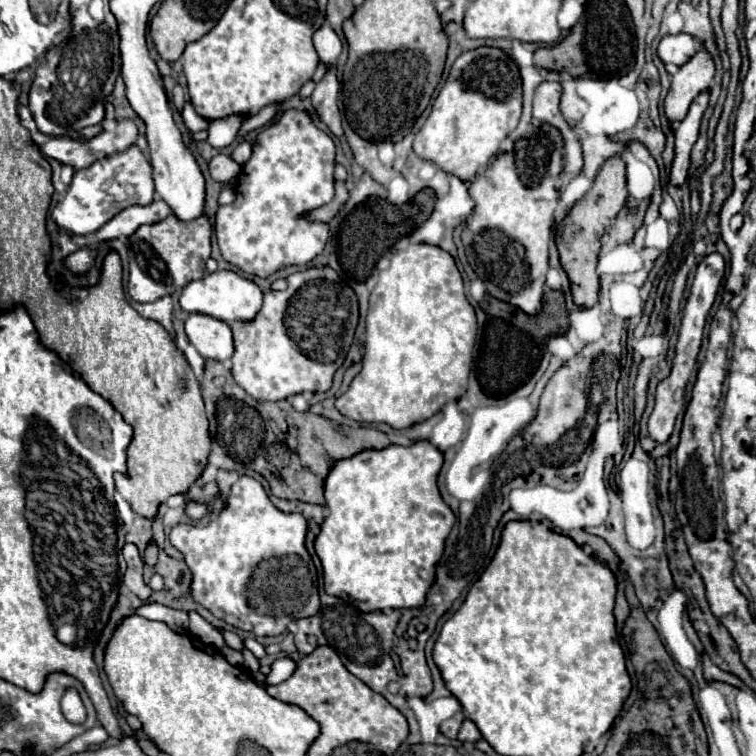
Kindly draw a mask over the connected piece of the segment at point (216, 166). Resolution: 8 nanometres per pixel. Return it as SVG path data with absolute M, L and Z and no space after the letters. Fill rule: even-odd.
M219 153L209 161L209 171L215 181L229 183L231 179L235 179L241 173L241 167L233 161L233 157L229 153Z

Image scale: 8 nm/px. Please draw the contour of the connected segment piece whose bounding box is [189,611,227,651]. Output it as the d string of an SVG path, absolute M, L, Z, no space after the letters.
M189 611L189 631L201 641L205 643L207 647L213 647L217 651L225 649L227 643L225 643L225 637L219 629L215 629L211 623L207 623L197 611Z

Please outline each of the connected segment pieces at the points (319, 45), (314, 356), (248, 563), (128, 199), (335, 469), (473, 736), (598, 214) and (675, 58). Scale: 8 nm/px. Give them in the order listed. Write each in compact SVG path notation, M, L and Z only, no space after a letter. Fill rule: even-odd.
M325 21L319 31L313 35L313 43L315 43L315 49L317 49L317 55L319 59L329 67L329 65L335 65L337 63L337 57L341 53L341 41L337 37L337 33L333 31L333 27Z
M325 265L307 267L289 275L285 291L267 291L263 297L265 303L255 319L231 323L235 339L231 373L235 383L259 401L281 401L295 393L327 391L331 387L335 371L345 361L359 323L359 301L355 291L343 281L343 277L335 269Z
M243 475L227 497L227 507L205 527L175 525L169 539L183 553L193 573L191 593L197 603L225 623L253 635L279 635L289 621L311 617L319 611L317 571L305 549L307 521L299 513L279 511L259 481ZM267 587L267 603L261 597L249 601L249 591ZM259 609L299 609L293 615L273 615Z
M131 145L127 151L121 151L113 157L95 161L93 165L79 169L63 197L53 209L53 219L59 227L67 229L73 235L87 235L105 225L115 213L129 205L149 205L153 201L153 175L151 163L145 153Z
M415 441L407 447L403 445L389 445L381 451L375 451L375 449L365 449L365 451L359 451L357 455L353 457L347 457L347 459L339 459L333 463L329 475L325 477L325 505L329 509L329 515L325 517L323 525L321 525L321 531L315 539L315 551L321 559L321 565L323 565L323 579L325 579L325 591L329 595L337 595L337 597L349 597L353 601L361 601L365 605L357 605L363 613L367 611L381 611L381 609L397 609L397 607L419 607L423 605L425 601L425 593L427 589L431 587L433 583L433 577L435 577L435 563L439 561L441 553L443 553L443 543L447 539L447 533L451 531L453 523L455 523L455 515L453 511L443 503L441 495L439 495L439 487L437 487L437 475L439 475L439 469L443 465L443 453L433 447L429 441Z
M465 719L461 729L459 729L459 741L471 741L475 743L477 739L481 739L481 733L477 729L477 725L471 719Z
M621 155L609 157L603 167L599 169L593 187L585 193L581 201L573 205L573 209L567 213L559 227L557 235L557 249L561 255L561 263L569 275L571 281L571 291L573 291L573 301L581 307L593 307L597 303L597 293L599 293L599 275L595 271L597 267L597 255L601 249L601 235L609 227L611 219L619 213L619 209L627 201L627 187L625 187L625 173L627 165L621 159Z
M689 33L665 35L657 47L657 55L661 57L661 61L675 65L685 65L695 53L697 53L697 43L695 37Z

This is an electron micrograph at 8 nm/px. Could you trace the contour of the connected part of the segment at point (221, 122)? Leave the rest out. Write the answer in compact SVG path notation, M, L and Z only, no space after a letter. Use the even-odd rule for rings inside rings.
M227 115L223 119L209 121L209 145L213 147L227 147L237 139L237 133L247 117L245 115Z

